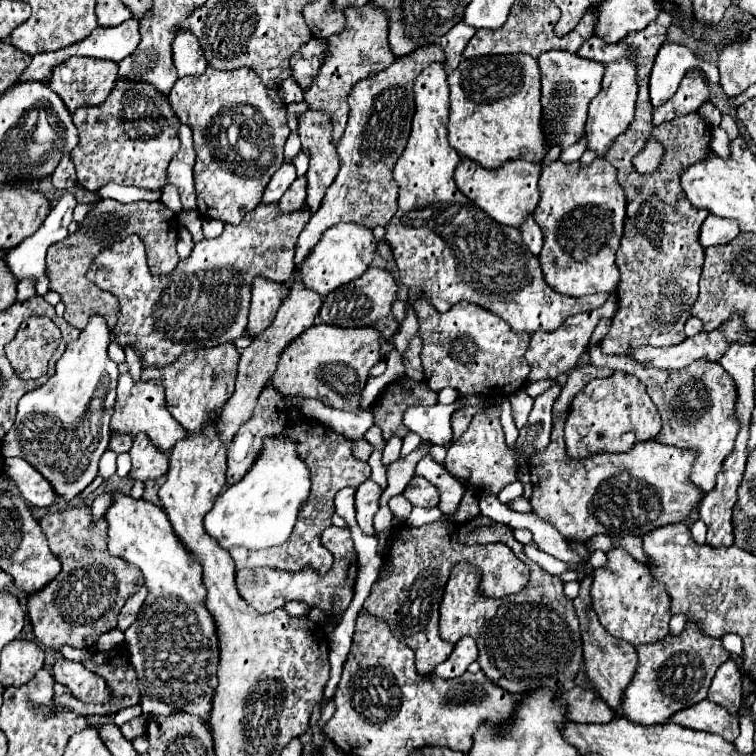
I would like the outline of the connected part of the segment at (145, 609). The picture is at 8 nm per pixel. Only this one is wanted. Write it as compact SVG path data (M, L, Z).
M116 493L116 503L108 509L106 521L108 521L110 553L136 565L142 571L148 587L148 597L146 603L142 605L142 611L138 613L136 623L132 623L124 633L126 649L138 675L138 689L142 693L140 695L142 713L170 715L174 711L184 711L190 715L198 715L204 723L208 723L212 711L212 697L218 687L220 645L214 617L206 609L206 587L202 583L202 565L176 537L164 509L144 499L130 499L128 495Z

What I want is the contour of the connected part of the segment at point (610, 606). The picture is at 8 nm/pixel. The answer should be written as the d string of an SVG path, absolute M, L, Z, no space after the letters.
M612 549L606 553L608 561L604 567L592 571L592 607L598 613L602 627L632 645L654 643L668 635L668 623L672 617L670 597L666 587L656 581L650 569L638 563L626 549Z

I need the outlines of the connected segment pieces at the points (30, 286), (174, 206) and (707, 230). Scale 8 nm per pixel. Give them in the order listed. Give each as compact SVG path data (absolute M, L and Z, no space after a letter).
M22 279L18 283L18 301L30 299L36 295L36 281L34 279Z
M167 185L162 189L160 200L174 213L179 213L182 209L179 192L173 185Z
M708 215L700 229L700 243L704 249L712 245L724 245L724 243L730 243L738 233L740 229L734 219L720 219L720 217Z

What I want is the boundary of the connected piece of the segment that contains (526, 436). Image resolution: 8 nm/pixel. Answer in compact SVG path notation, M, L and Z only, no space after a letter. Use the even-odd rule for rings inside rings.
M554 385L534 399L534 407L530 411L528 423L520 429L518 435L518 449L524 449L526 457L548 445L552 431L552 405L558 399L558 393L560 387Z

